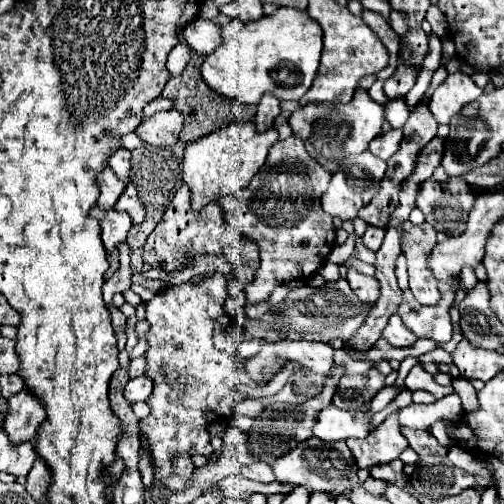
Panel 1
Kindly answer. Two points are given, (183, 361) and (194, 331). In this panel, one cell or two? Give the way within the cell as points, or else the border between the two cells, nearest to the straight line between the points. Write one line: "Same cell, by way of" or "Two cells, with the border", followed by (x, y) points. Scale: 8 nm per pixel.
Same cell, by way of (197, 356), (203, 343)

